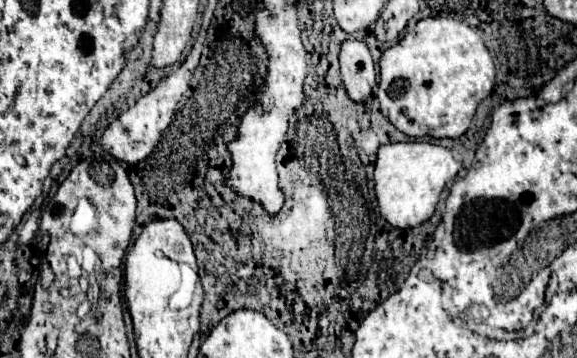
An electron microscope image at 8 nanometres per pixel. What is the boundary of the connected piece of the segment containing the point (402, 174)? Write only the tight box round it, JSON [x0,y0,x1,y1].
[373,141,461,229]

